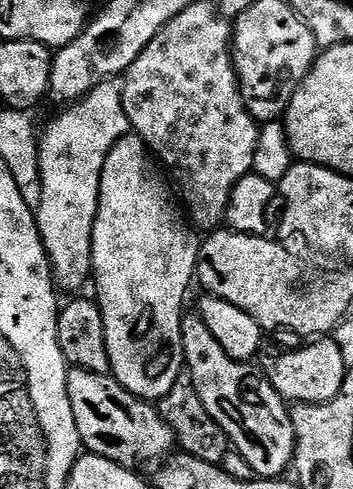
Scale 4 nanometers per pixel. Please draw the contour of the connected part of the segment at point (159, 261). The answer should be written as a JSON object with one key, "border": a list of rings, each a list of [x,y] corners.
{"border":[[[129,133],[117,141],[102,169],[100,204],[92,238],[94,299],[100,304],[102,321],[106,325],[111,374],[127,391],[149,401],[166,397],[166,393],[181,382],[185,370],[182,349],[182,319],[186,314],[184,294],[196,279],[196,262],[202,242],[201,236],[186,222],[185,212],[172,204],[168,183],[159,170],[157,160],[139,135]]]}

